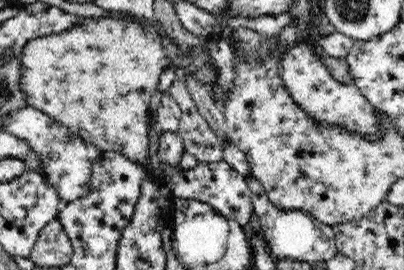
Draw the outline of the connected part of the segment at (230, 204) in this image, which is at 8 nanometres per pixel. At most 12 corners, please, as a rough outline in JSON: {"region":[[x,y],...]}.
{"region":[[227,162],[175,172],[179,200],[207,202],[249,228],[255,214],[247,178]]}

